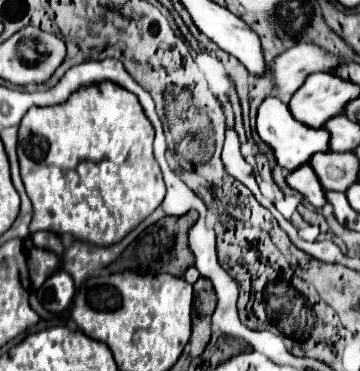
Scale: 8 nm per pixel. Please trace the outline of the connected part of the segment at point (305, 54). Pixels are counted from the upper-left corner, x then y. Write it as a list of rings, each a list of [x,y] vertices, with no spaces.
[[[295,44],[273,60],[273,90],[283,102],[287,102],[291,92],[295,92],[295,88],[299,88],[299,84],[303,84],[311,72],[331,72],[331,68],[341,62],[343,58],[325,54],[315,44]]]

